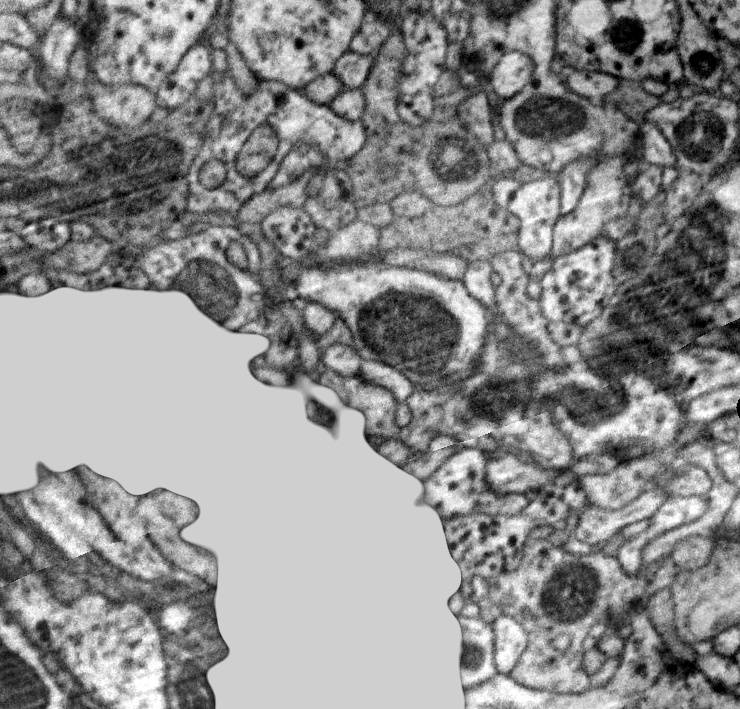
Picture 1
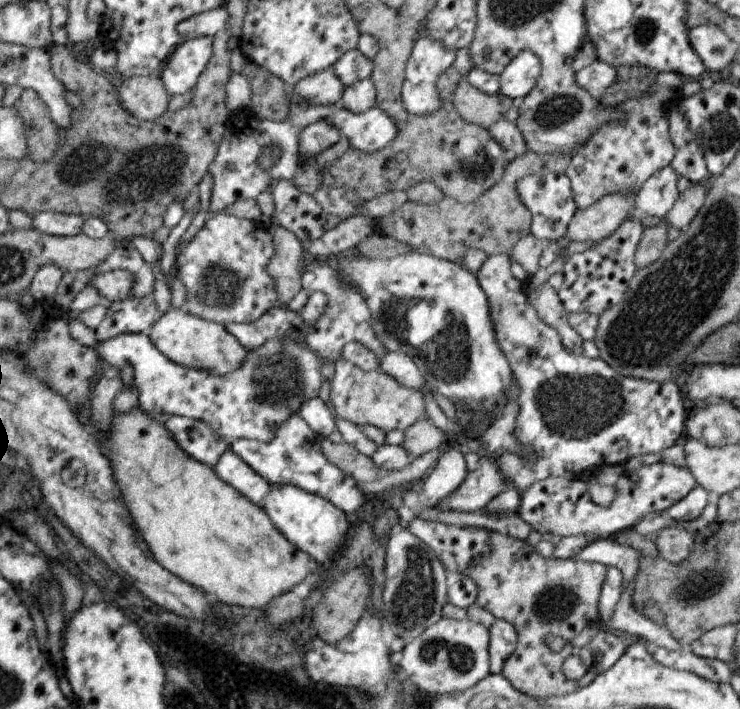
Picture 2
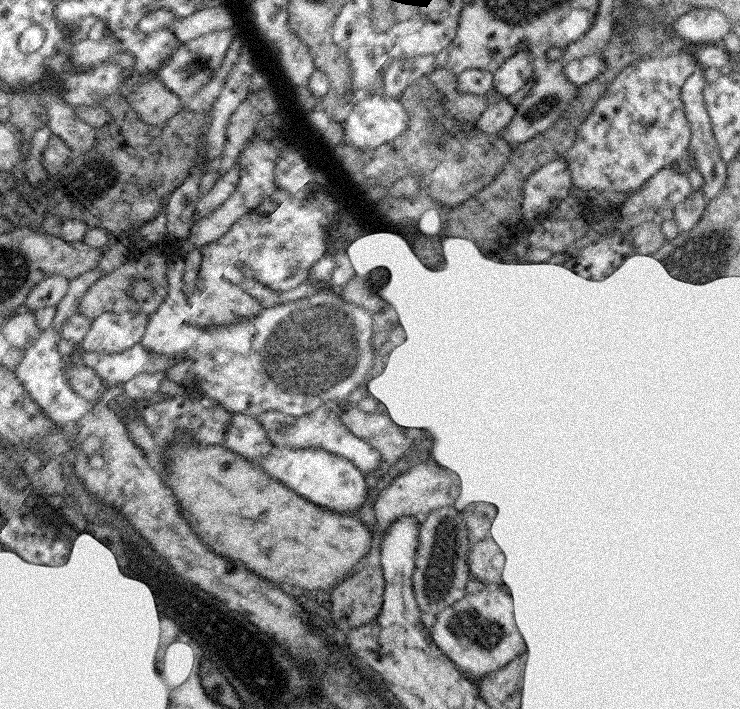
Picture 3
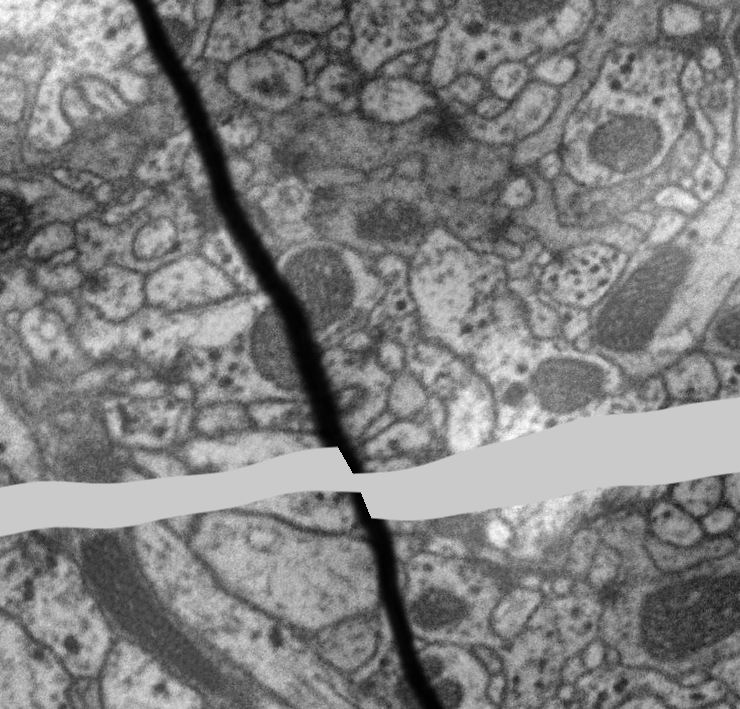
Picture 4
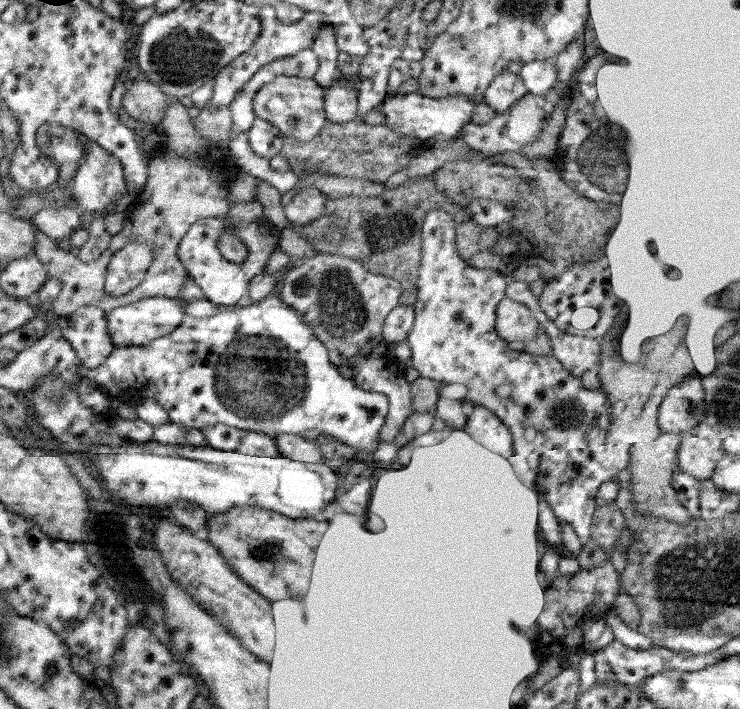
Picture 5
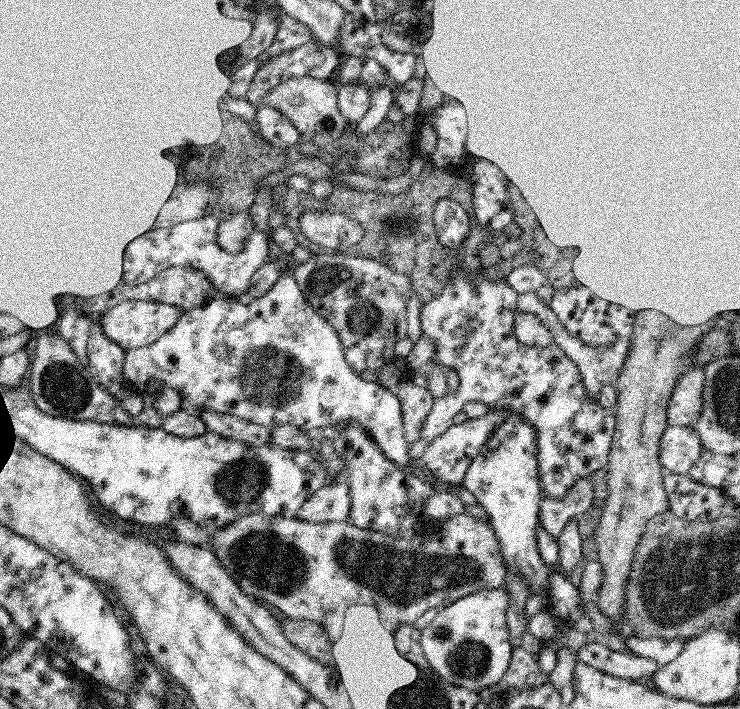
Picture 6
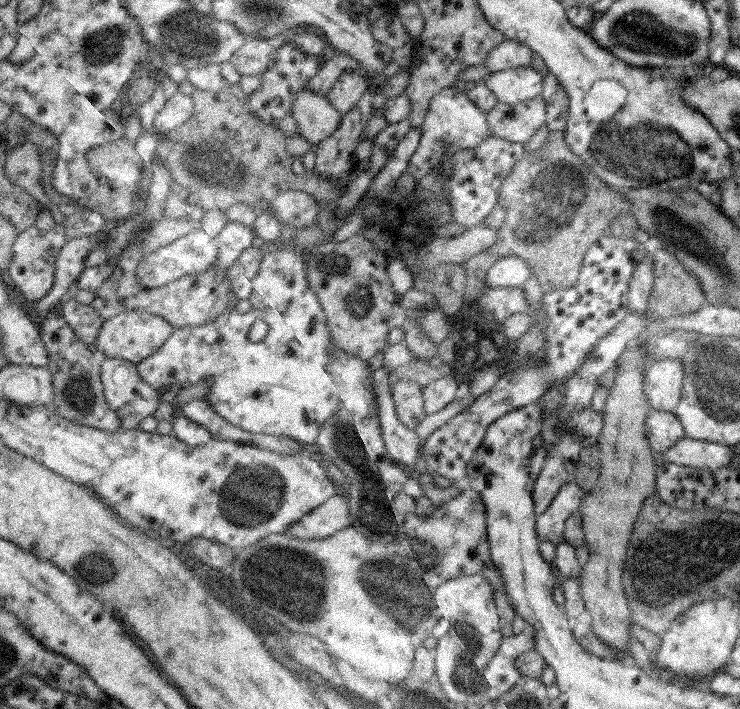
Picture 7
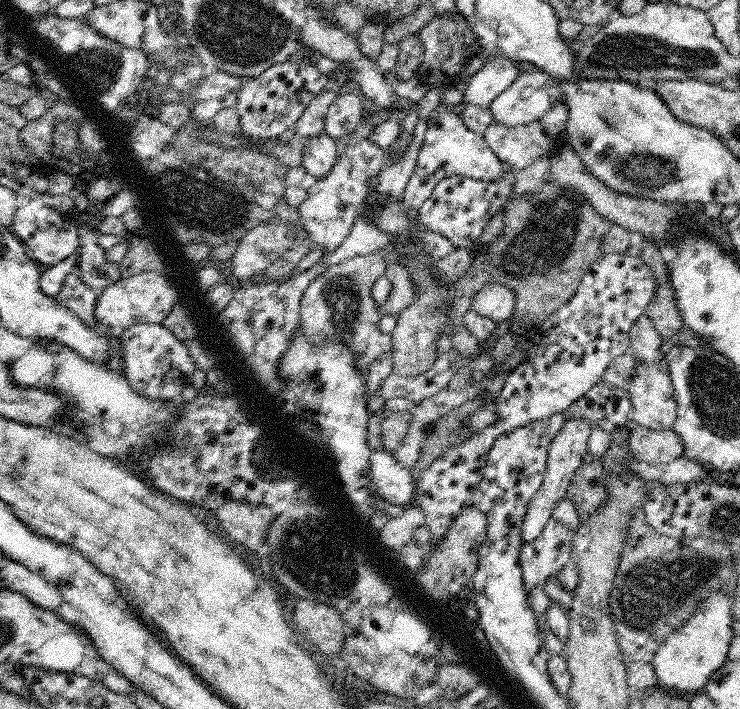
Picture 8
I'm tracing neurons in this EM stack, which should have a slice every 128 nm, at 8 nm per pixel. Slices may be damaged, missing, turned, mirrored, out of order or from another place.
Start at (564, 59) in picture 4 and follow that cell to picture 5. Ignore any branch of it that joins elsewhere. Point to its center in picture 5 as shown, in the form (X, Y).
(539, 77)

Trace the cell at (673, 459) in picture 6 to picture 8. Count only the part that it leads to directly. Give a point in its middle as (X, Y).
(662, 446)

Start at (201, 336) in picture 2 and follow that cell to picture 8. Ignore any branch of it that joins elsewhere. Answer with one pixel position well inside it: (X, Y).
(143, 300)

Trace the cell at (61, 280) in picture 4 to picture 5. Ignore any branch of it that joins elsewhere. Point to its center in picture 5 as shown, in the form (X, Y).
(6, 317)

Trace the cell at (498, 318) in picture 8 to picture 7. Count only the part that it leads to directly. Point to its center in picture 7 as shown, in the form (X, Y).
(512, 272)

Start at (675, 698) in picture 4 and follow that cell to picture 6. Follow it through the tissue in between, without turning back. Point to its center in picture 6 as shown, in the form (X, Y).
(626, 666)

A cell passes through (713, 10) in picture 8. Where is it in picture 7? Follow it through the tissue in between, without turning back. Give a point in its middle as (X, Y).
(716, 8)

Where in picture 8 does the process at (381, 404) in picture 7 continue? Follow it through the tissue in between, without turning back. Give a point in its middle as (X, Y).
(394, 486)

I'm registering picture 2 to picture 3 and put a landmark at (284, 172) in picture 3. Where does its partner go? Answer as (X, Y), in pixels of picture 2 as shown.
(266, 172)

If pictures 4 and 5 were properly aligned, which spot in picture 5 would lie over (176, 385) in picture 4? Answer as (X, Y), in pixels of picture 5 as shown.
(149, 413)

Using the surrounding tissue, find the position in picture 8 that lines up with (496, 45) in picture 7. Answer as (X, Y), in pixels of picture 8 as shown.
(496, 64)

